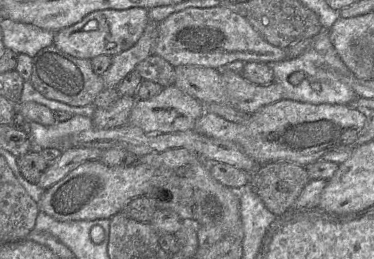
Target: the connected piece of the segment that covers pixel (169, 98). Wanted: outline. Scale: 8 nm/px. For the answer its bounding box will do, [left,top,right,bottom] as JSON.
[128,84,204,134]

